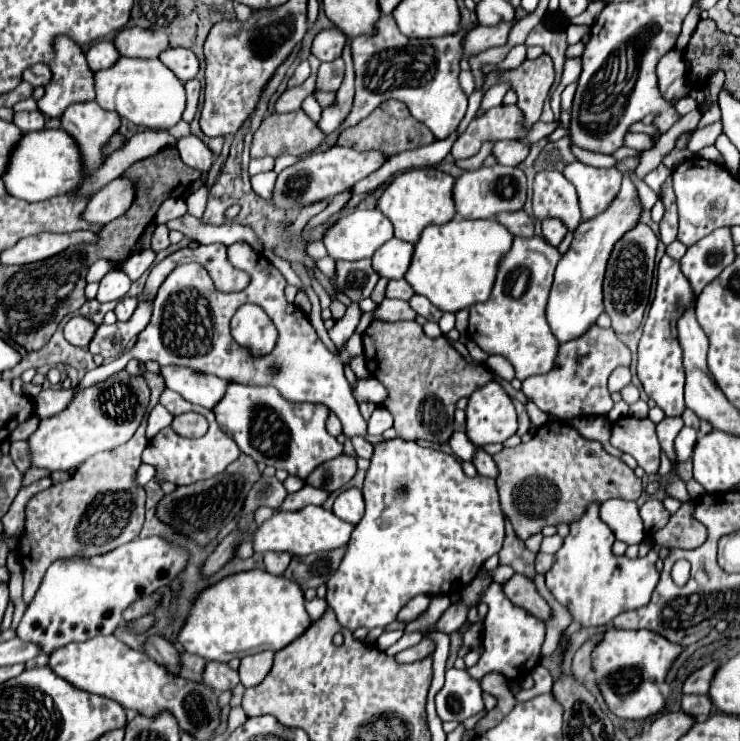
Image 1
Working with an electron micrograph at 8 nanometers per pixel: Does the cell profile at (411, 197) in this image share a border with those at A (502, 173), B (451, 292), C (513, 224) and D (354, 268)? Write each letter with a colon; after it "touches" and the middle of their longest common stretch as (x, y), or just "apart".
A: touches (453, 199)
B: touches (433, 224)
C: apart
D: apart

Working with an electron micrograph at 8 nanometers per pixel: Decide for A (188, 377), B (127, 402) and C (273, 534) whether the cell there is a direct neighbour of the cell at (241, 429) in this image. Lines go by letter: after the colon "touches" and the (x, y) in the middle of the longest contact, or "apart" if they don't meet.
A: touches (223, 396)
B: apart
C: apart

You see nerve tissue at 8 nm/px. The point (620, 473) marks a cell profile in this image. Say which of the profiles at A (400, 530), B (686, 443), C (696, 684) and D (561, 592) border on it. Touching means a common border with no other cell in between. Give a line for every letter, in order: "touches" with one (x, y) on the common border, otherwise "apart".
A: touches (498, 498)
B: apart
C: apart
D: touches (584, 511)

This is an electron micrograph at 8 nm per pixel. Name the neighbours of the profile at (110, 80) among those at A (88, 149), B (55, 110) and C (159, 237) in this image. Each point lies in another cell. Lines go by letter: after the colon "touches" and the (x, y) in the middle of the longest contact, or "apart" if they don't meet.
A: touches (107, 110)
B: touches (93, 86)
C: apart

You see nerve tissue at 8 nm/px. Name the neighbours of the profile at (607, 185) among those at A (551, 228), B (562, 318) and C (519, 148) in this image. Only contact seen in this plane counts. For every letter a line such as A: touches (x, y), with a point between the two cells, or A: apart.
A: apart
B: touches (613, 199)
C: apart

